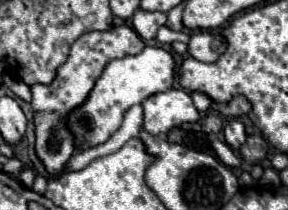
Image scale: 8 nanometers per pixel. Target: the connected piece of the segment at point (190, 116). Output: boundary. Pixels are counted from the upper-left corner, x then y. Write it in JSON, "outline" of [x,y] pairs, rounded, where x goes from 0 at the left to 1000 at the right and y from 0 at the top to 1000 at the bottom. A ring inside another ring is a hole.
{"outline":[[[576,429],[500,476],[500,590],[493,610],[528,638],[576,638],[639,581],[681,581],[694,562],[646,429]]]}

